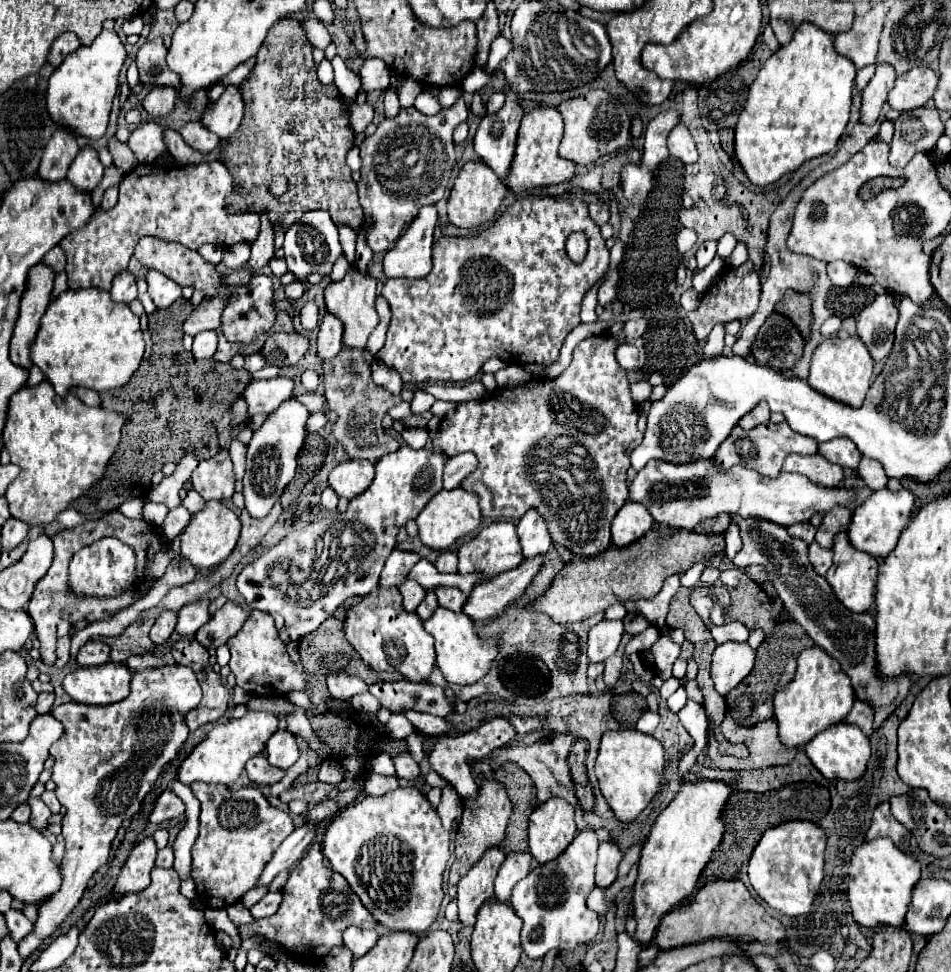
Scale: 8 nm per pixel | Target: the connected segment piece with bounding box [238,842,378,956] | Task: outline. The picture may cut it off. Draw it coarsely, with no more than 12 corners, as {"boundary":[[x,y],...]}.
{"boundary":[[316,842],[274,916],[238,926],[296,954],[378,926]]}

